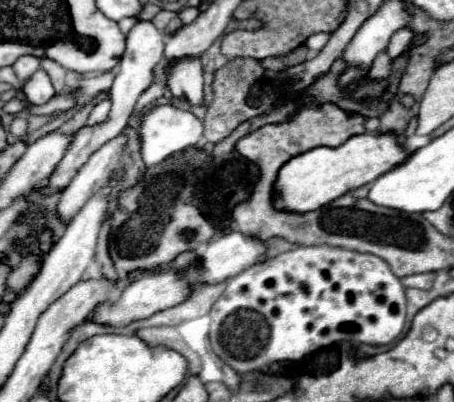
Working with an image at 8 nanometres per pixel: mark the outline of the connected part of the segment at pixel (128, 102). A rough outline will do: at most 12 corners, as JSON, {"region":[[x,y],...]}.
{"region":[[141,20],[127,36],[109,90],[109,118],[75,134],[43,194],[63,190],[87,156],[127,126],[163,32]]}

